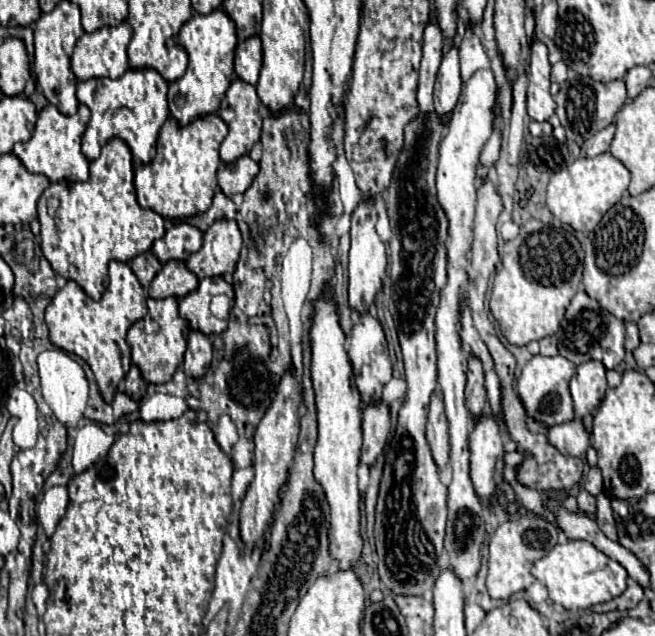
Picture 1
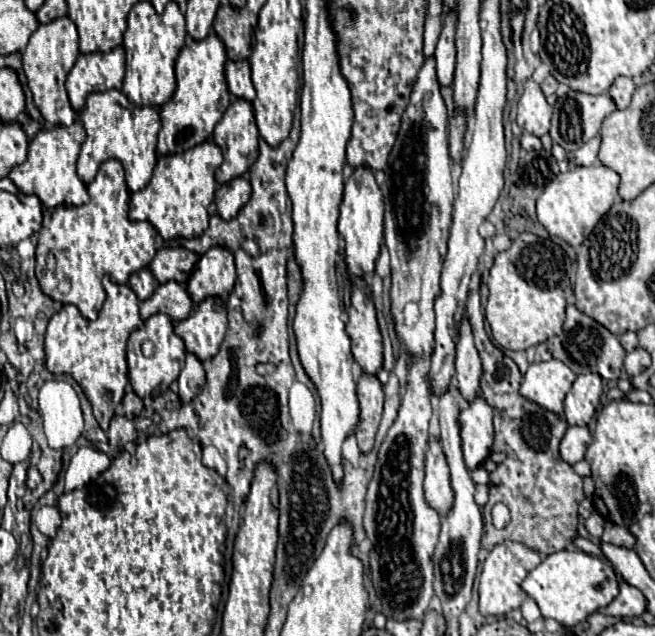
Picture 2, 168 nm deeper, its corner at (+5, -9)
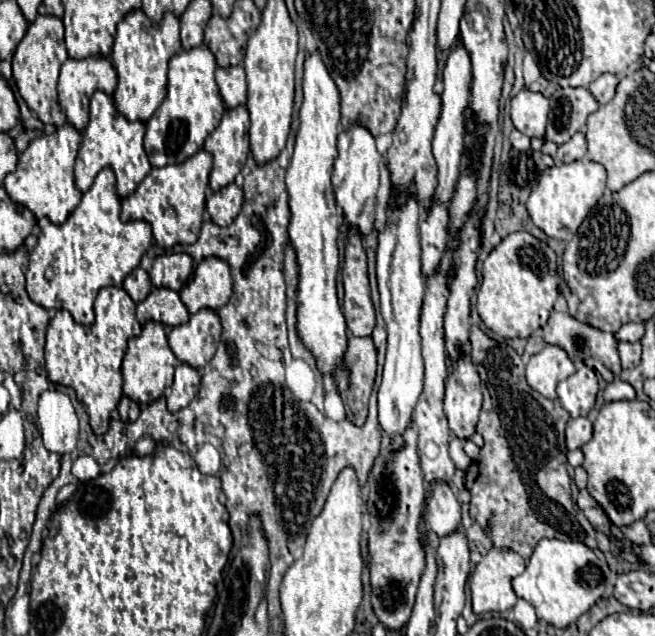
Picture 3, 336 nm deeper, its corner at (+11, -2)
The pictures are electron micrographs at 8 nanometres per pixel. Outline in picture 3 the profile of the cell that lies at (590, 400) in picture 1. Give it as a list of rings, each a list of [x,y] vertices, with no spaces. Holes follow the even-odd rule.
[[[582,366],[576,374],[568,376],[558,384],[558,398],[560,404],[570,412],[572,418],[588,416],[596,404],[598,394],[598,380],[592,368]]]

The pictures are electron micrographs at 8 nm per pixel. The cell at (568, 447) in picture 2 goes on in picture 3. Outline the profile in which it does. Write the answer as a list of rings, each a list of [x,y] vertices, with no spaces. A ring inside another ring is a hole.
[[[570,418],[566,426],[566,446],[568,450],[582,448],[592,438],[592,422],[588,418]]]

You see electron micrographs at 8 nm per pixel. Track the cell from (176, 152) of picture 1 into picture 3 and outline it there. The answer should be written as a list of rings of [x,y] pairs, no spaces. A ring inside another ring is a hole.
[[[204,150],[194,154],[182,164],[152,168],[150,174],[142,180],[136,192],[122,200],[124,222],[128,220],[146,220],[152,226],[154,240],[160,248],[172,248],[174,244],[194,244],[200,234],[204,198],[208,190],[208,176],[212,168],[212,156]]]

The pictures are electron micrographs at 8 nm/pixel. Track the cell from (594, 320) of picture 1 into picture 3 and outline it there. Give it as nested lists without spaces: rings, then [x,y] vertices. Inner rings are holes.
[[[554,310],[542,328],[542,338],[548,344],[556,344],[564,348],[576,364],[580,364],[586,356],[592,356],[600,360],[614,376],[618,376],[622,370],[616,348],[618,342],[614,334],[582,324],[570,314],[562,314]]]

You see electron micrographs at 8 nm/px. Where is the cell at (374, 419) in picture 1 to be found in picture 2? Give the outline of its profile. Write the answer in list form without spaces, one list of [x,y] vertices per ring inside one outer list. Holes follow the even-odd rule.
[[[362,373],[358,381],[358,403],[360,403],[360,423],[356,429],[356,439],[360,451],[366,453],[374,445],[374,435],[378,431],[384,405],[384,391],[376,375]]]

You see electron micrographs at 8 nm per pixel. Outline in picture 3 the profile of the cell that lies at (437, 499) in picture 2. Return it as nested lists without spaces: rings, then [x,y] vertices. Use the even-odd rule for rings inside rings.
[[[444,482],[432,484],[426,524],[438,538],[450,536],[452,532],[456,532],[456,528],[460,528],[460,502],[456,500],[452,488]]]

